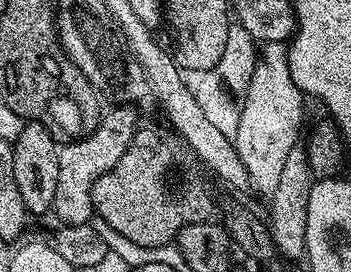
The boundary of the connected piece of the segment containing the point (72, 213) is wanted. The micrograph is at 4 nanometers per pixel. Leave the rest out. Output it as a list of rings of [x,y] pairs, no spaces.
[[[121,105],[102,118],[101,123],[90,135],[66,142],[59,150],[59,181],[55,188],[52,214],[58,215],[62,224],[70,227],[84,227],[94,218],[93,186],[107,169],[123,157],[125,146],[131,141],[135,130],[133,115],[128,106]]]

